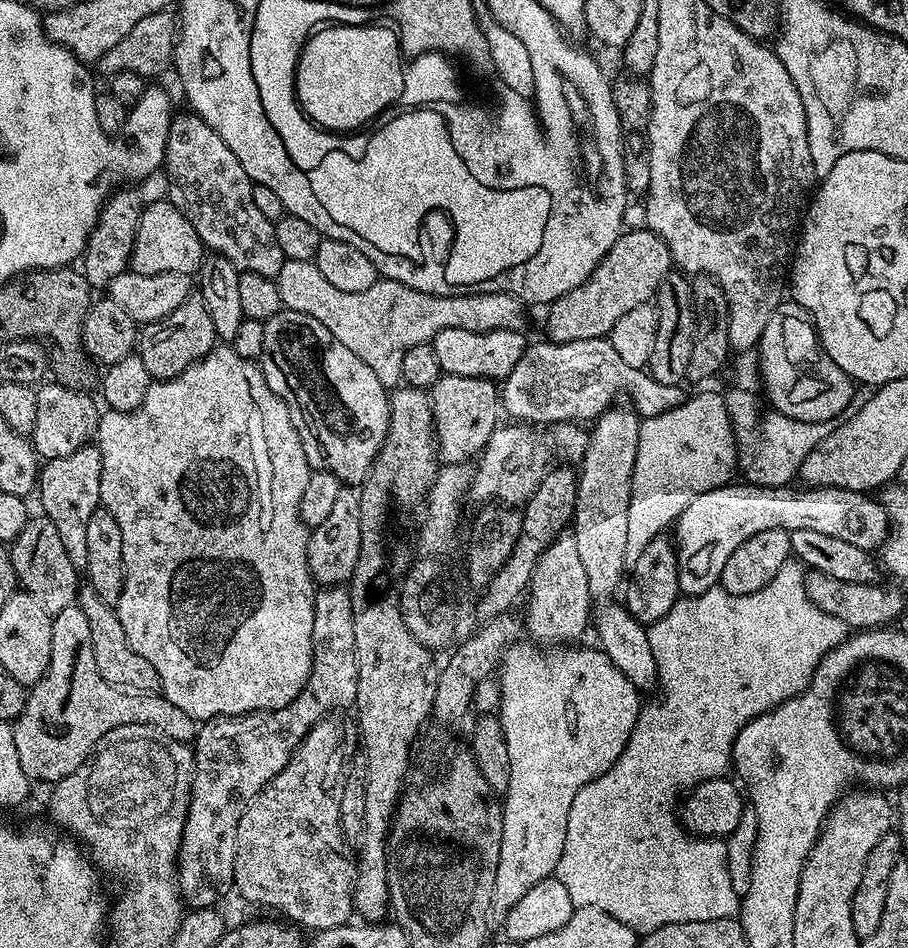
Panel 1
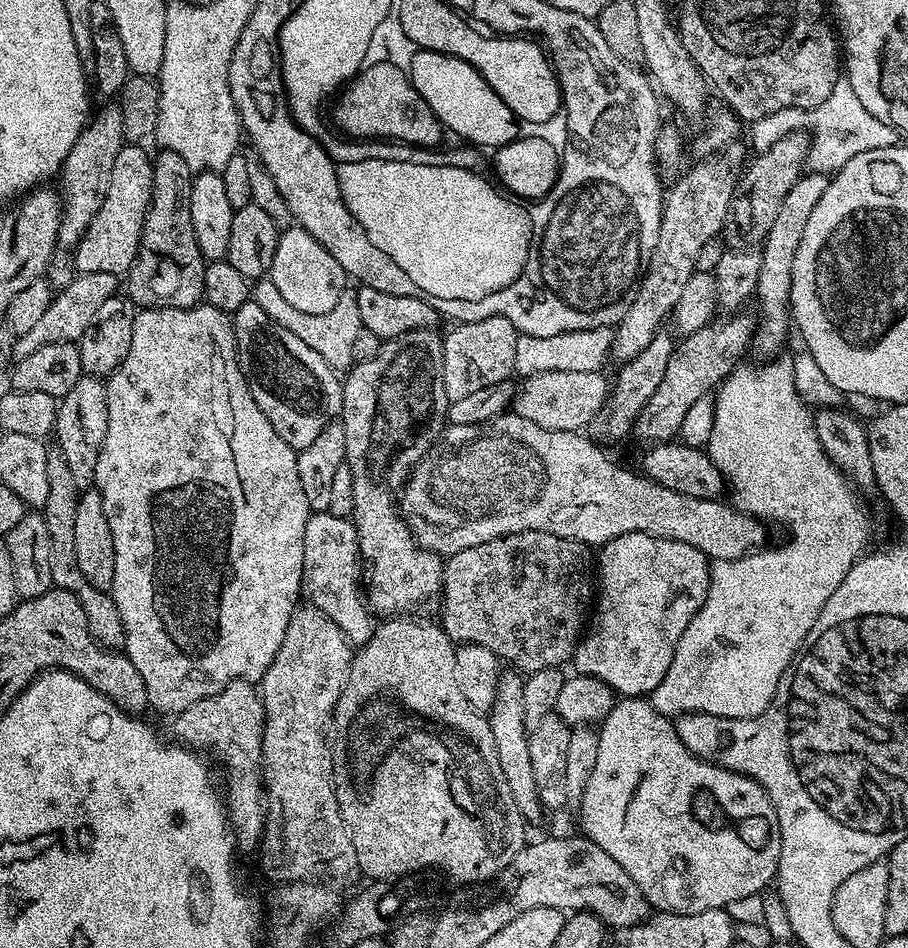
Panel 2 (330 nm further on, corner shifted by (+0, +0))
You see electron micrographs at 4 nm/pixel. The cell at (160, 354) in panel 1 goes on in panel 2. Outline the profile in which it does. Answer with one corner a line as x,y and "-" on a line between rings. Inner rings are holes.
174,150
157,153
152,161
152,197
148,213
144,215
140,249
126,274
126,296
140,310
195,308
204,300
206,261
194,238
194,222
190,222
190,186
194,173

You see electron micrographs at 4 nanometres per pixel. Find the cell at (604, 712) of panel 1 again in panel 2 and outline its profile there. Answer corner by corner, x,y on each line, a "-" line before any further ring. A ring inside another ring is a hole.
629,696
617,699
613,708
599,725
598,731
600,733
598,762
594,762
594,770
586,782
586,790
580,795
578,801
580,824
584,827
581,829
583,835
598,846
602,846
602,850
606,850
606,854
610,854
610,858
614,858
614,862
618,862
618,866
622,866
622,870
626,870
626,874
634,878
638,890
642,890
642,894
656,912
702,914
702,910
727,909
728,904
736,904
739,900
746,899
747,896
754,895
755,897
763,893
775,881
778,862
782,854
782,834
778,826
778,814
774,814
774,806
766,790
762,790
758,782
737,772
719,768
717,764
708,764
694,754
690,754
690,750
682,746
682,738
678,738
676,724
669,717
663,716
648,698

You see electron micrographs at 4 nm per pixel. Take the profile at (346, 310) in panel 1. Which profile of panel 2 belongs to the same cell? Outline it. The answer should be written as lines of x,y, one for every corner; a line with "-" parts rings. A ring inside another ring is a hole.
261,278
255,281
252,290
252,300
259,311
266,313
278,326
286,326
290,334
295,334
310,346
310,350
318,350
322,358
330,367
337,370
347,370
352,367
354,361
351,350
353,349
354,338
357,337
360,328
362,328
362,318
358,314
358,302
351,291
345,290
338,298
337,304
326,310
326,314
305,314
303,310
298,310
282,298
278,291
278,286
274,286
271,278

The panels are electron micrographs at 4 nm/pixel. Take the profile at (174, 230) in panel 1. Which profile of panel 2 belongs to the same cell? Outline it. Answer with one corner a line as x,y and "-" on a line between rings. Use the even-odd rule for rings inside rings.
125,143
114,158
114,170
110,178
110,190
102,202
102,210
94,214
94,222
75,250
76,272
93,272
94,274
114,274
120,278
132,269
140,249
144,215
148,213
152,197
152,161
147,147
139,144

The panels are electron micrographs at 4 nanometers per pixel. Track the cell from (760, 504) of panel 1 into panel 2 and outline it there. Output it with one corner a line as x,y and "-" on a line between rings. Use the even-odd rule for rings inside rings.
635,532
622,534
603,545
598,552
598,599
594,604
596,621
593,624
591,621
586,635
577,644
570,661
571,667
576,667
573,669
577,673
600,679
621,697
647,697
658,682
666,678
666,670
670,670
670,662
674,662
678,638
682,638
682,630
690,626
690,618
698,614
708,593
711,577
708,557
702,554
702,550
686,546
686,542

